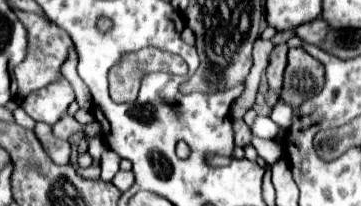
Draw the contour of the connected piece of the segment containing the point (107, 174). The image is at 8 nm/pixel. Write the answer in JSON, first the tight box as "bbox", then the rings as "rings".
{"bbox":[100,148,121,181],"rings":[[[108,148],[100,158],[100,179],[103,179],[103,181],[111,181],[113,175],[117,173],[117,165],[119,165],[119,161],[121,161],[121,157],[115,155],[115,151]]]}

